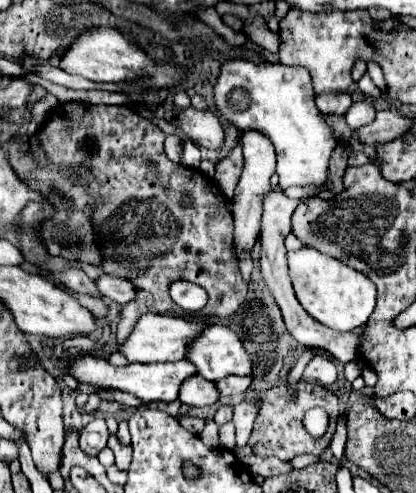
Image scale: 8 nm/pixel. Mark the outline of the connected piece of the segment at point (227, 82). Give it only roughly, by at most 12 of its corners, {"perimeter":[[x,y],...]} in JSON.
{"perimeter":[[227,62],[215,104],[267,132],[283,188],[323,186],[337,138],[307,68]]}

